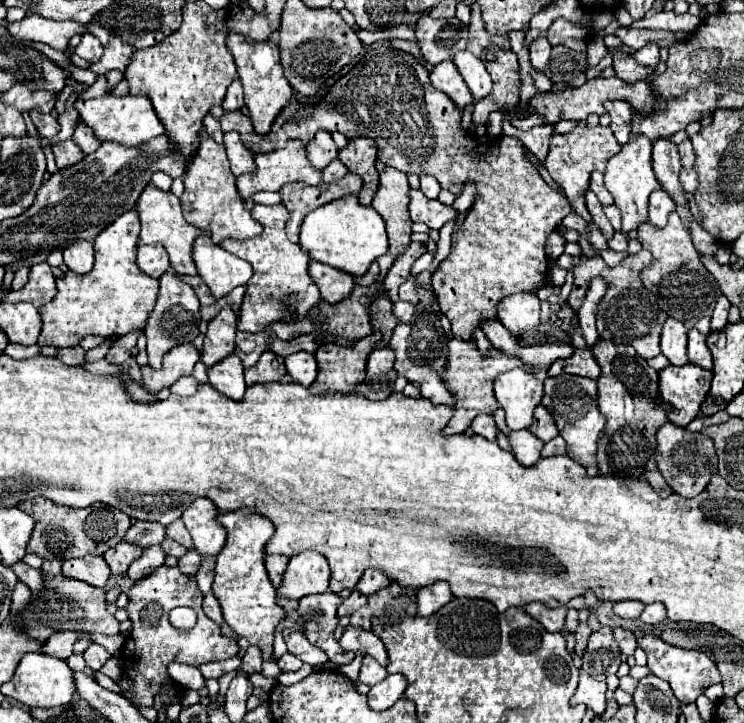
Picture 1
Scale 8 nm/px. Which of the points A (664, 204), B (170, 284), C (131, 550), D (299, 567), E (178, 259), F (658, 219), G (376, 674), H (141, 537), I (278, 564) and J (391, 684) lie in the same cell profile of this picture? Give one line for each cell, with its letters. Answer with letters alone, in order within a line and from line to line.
A F
B
C
D
E
G
H
I
J

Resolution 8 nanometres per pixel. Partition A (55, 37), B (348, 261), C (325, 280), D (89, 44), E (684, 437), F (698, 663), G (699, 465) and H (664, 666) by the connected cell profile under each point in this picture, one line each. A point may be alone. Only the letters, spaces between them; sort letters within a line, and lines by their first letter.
A
B
C
D
E G
F H

